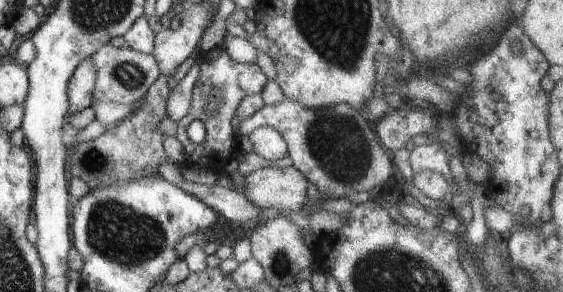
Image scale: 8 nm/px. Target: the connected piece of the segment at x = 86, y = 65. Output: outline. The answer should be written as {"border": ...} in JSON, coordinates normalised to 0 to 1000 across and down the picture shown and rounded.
{"border":[[[162,195],[151,199],[131,240],[121,288],[121,390],[144,384],[149,370],[158,366],[167,336],[165,312],[171,298],[171,267],[174,240]]]}

